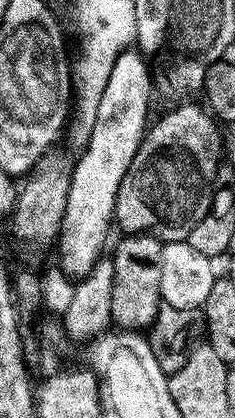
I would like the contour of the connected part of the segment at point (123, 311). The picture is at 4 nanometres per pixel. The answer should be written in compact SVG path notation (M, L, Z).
M123 235L110 256L113 261L113 303L111 321L116 328L142 332L150 328L157 317L163 294L161 293L161 253L163 243L154 235Z

